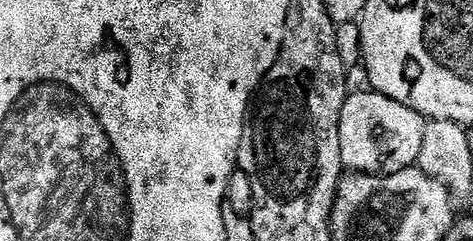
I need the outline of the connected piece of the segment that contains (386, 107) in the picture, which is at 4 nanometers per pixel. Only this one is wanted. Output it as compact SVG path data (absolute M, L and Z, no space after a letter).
M352 92L341 111L341 159L348 170L372 175L412 168L421 155L427 121L417 111L389 99L384 93Z

